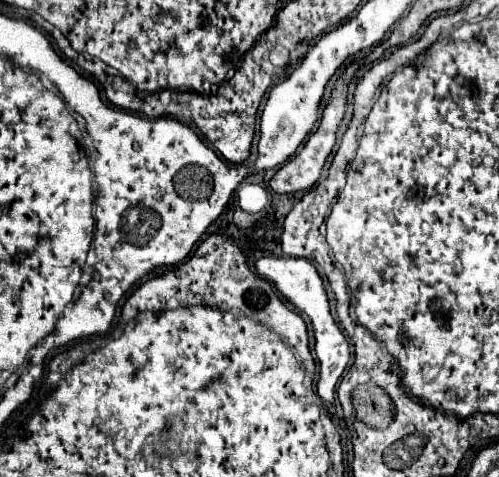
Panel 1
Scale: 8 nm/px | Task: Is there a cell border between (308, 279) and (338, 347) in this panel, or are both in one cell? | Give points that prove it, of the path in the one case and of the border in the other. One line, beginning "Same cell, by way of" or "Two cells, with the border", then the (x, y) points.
Same cell, by way of (330, 341), (332, 350)

